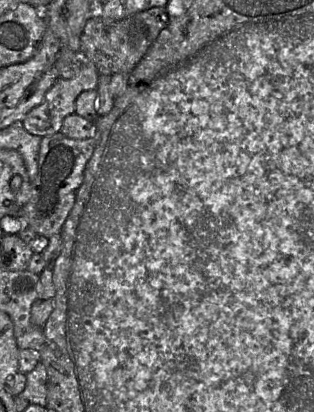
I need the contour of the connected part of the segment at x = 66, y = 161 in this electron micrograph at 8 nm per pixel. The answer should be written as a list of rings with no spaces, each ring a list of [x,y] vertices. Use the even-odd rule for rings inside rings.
[[[96,123],[95,125],[94,135],[86,139],[70,138],[61,131],[41,139],[38,172],[31,181],[28,200],[20,209],[17,217],[24,217],[29,227],[48,239],[61,233],[62,227],[74,206],[77,190],[83,183],[86,165],[100,139],[100,132]]]

